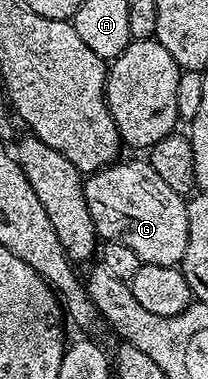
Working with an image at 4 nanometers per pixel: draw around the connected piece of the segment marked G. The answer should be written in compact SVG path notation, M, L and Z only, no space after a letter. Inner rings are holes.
M124 160L84 177L86 207L90 207L97 234L104 241L126 243L143 264L179 266L186 255L188 234L185 198L173 191L147 160Z

